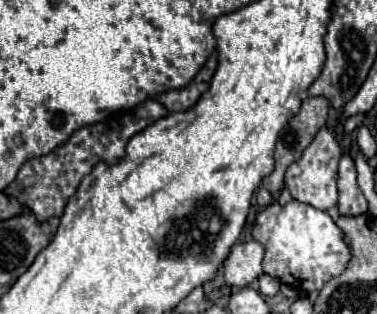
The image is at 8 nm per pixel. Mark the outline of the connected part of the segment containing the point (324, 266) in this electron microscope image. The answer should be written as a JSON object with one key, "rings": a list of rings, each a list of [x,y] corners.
{"rings":[[[297,199],[287,205],[267,205],[255,219],[253,239],[265,247],[263,271],[303,293],[321,291],[321,287],[329,279],[341,275],[351,261],[345,233],[337,227],[331,215]]]}

